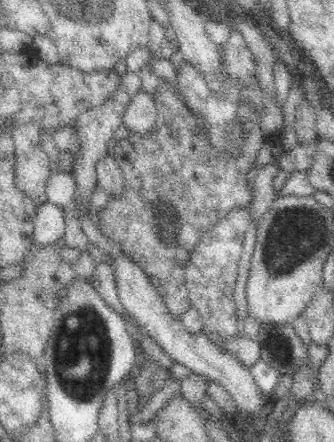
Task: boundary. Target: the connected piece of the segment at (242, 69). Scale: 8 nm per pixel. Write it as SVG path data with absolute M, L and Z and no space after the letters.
M230 33L225 45L225 64L227 64L229 76L237 78L239 82L251 84L254 81L256 64L253 55L243 37L237 33Z

